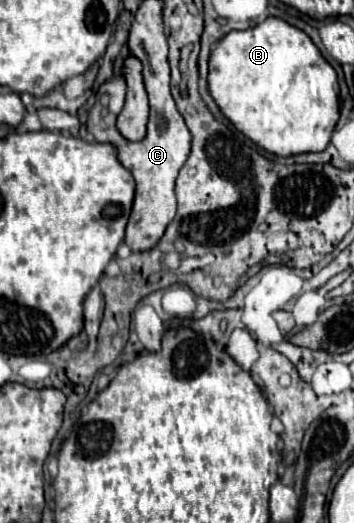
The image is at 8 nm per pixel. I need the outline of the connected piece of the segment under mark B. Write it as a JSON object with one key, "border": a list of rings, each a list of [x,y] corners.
{"border":[[[276,17],[220,39],[210,55],[208,87],[236,129],[278,157],[326,149],[338,121],[336,71],[304,31]]]}

